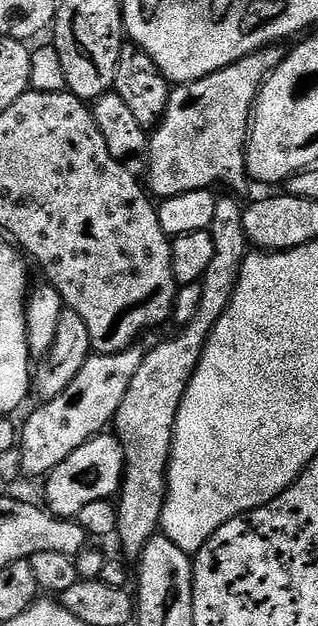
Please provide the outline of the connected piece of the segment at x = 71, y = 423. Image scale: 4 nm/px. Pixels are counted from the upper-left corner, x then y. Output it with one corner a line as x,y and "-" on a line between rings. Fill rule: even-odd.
136,344
116,354
92,353
63,392
28,416
27,423
24,421
21,426
22,473
27,478
46,479
57,464
69,460
77,448
104,433
114,423
131,381
143,363
145,350
141,347

